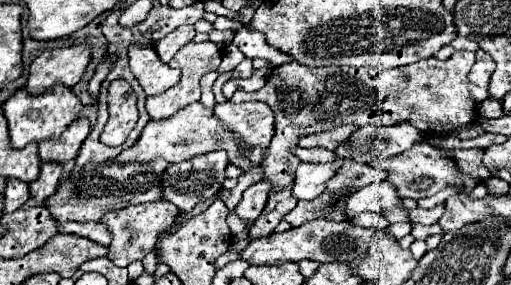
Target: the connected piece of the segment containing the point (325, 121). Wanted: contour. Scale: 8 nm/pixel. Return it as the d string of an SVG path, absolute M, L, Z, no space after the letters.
M468 50L454 52L444 62L438 62L436 58L428 58L428 60L416 62L416 64L408 64L408 66L402 66L402 68L390 68L390 70L350 68L350 66L308 68L308 66L302 66L298 62L288 62L288 64L272 68L266 84L260 90L256 90L256 92L236 90L234 96L232 96L232 102L260 100L260 102L266 102L274 110L274 116L276 116L276 134L274 134L274 138L272 138L272 142L266 150L264 162L260 164L262 166L262 178L272 184L272 190L268 194L266 208L262 210L262 214L258 216L258 220L250 228L250 234L248 234L250 240L270 236L274 232L274 228L278 226L278 222L290 210L294 210L298 200L292 198L292 182L294 182L298 158L292 154L292 150L298 146L302 136L322 132L322 130L330 130L330 128L336 128L338 124L394 126L394 124L400 124L400 122L410 122L412 126L416 126L424 134L450 134L458 126L472 122L472 118L476 114L476 102L474 102L474 98L468 90L468 70L472 68L472 62L474 62L474 52L468 52Z

